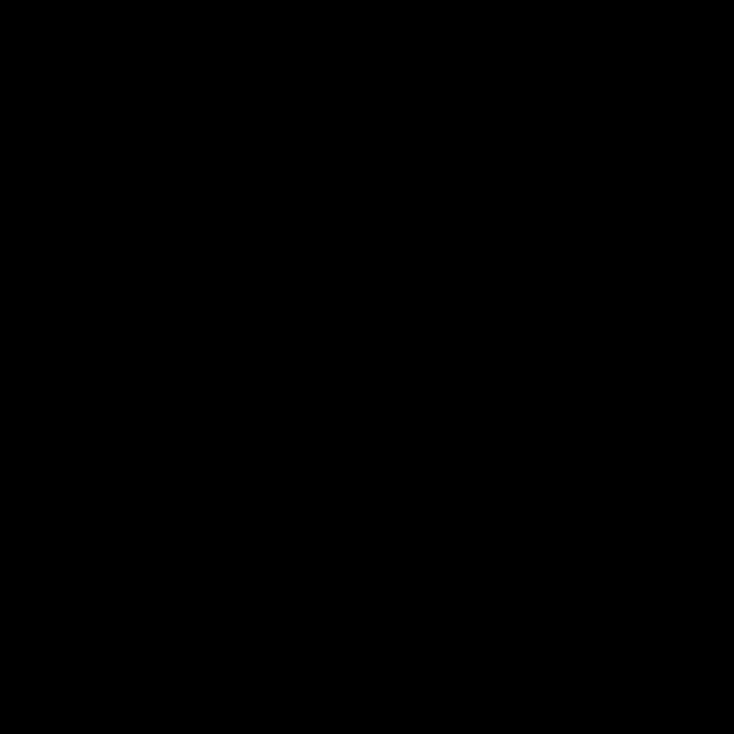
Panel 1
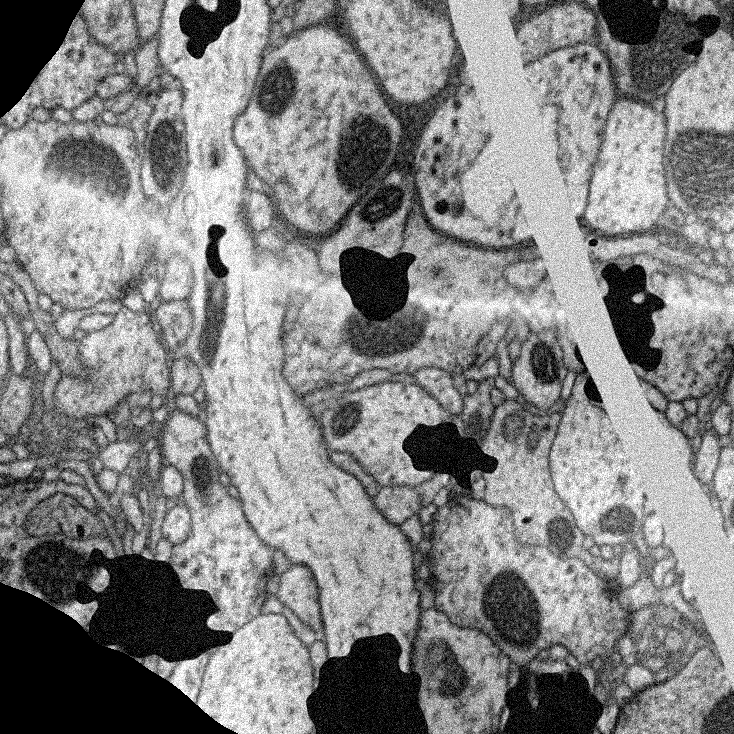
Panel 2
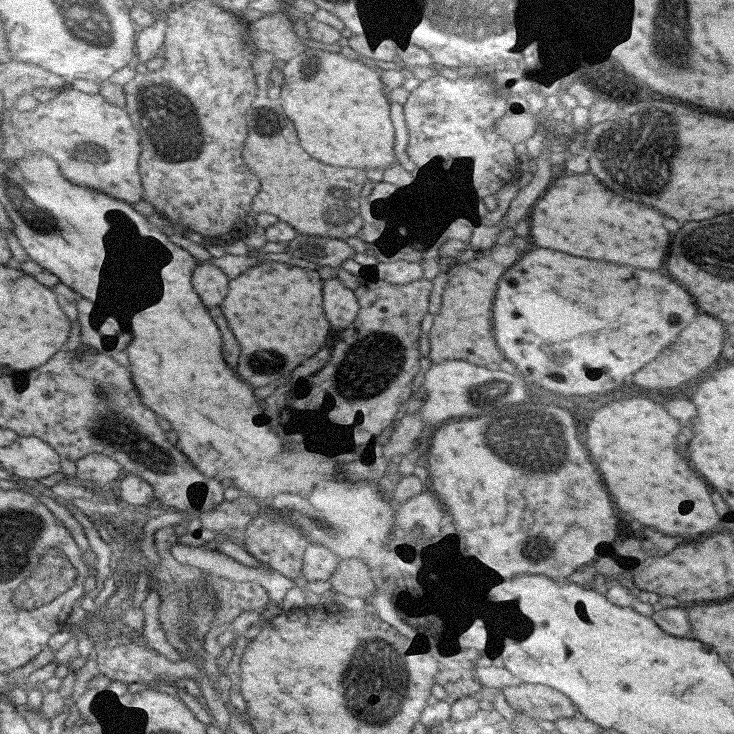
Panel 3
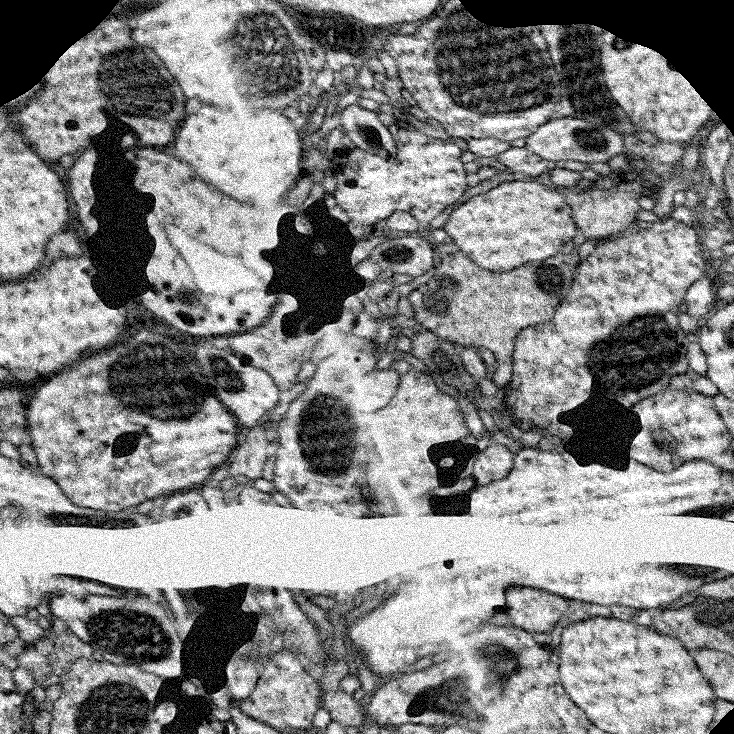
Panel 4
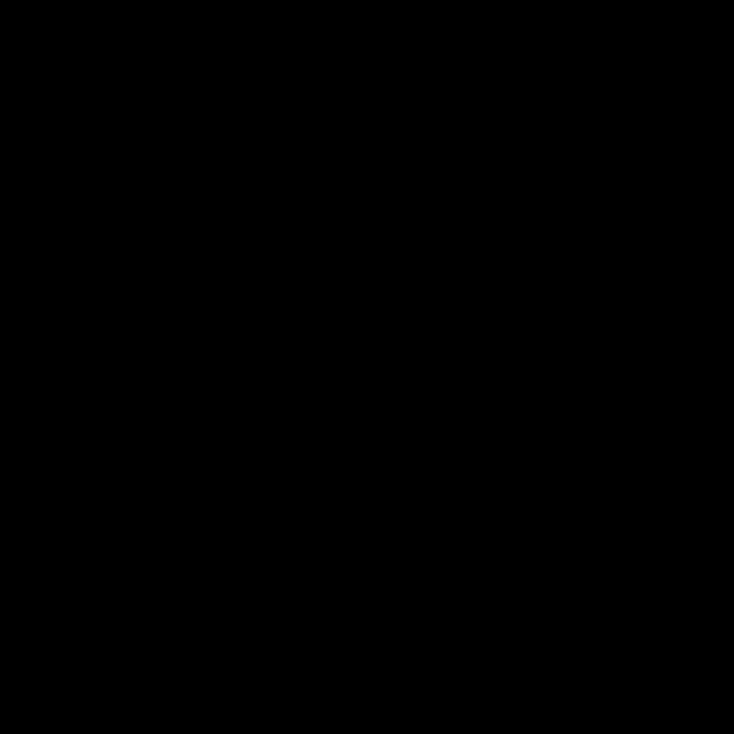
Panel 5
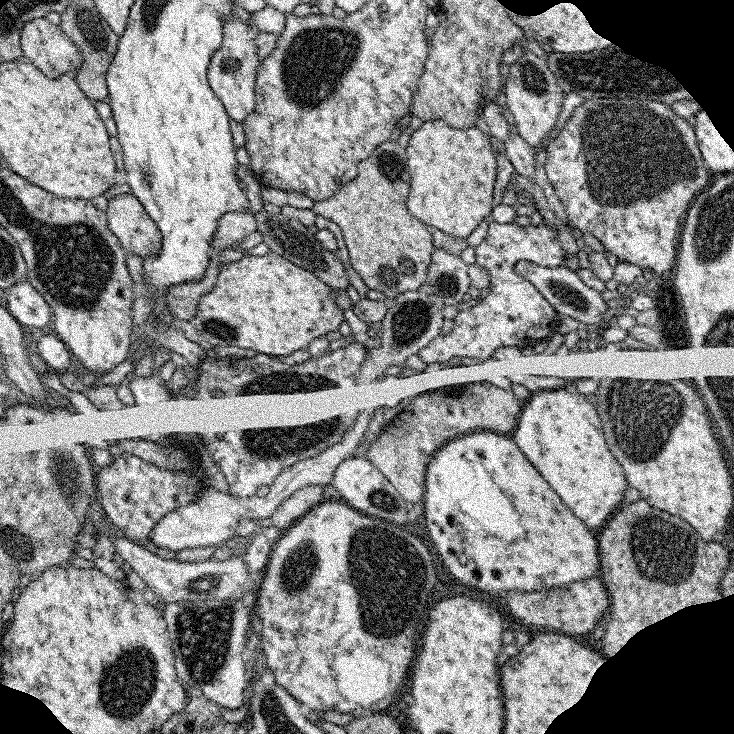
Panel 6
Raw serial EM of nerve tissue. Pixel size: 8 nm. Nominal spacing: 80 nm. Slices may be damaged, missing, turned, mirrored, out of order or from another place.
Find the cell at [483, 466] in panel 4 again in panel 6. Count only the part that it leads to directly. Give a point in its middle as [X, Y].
[232, 228]

